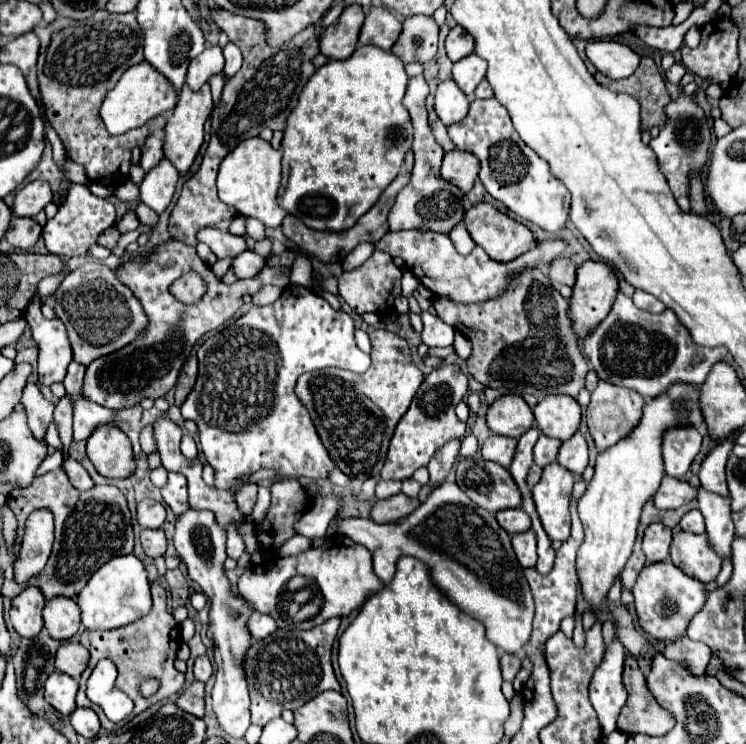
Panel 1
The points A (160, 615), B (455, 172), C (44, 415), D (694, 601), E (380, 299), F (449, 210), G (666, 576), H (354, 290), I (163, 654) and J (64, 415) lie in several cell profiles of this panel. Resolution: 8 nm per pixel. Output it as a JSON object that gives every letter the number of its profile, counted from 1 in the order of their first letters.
{"A":1,"B":2,"C":3,"D":4,"E":5,"F":6,"G":4,"H":5,"I":1,"J":7}

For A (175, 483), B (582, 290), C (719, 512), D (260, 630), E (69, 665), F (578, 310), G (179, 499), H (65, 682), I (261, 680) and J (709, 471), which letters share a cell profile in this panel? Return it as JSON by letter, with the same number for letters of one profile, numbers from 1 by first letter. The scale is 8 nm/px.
{"A":1,"B":2,"C":3,"D":4,"E":5,"F":2,"G":1,"H":6,"I":7,"J":8}

